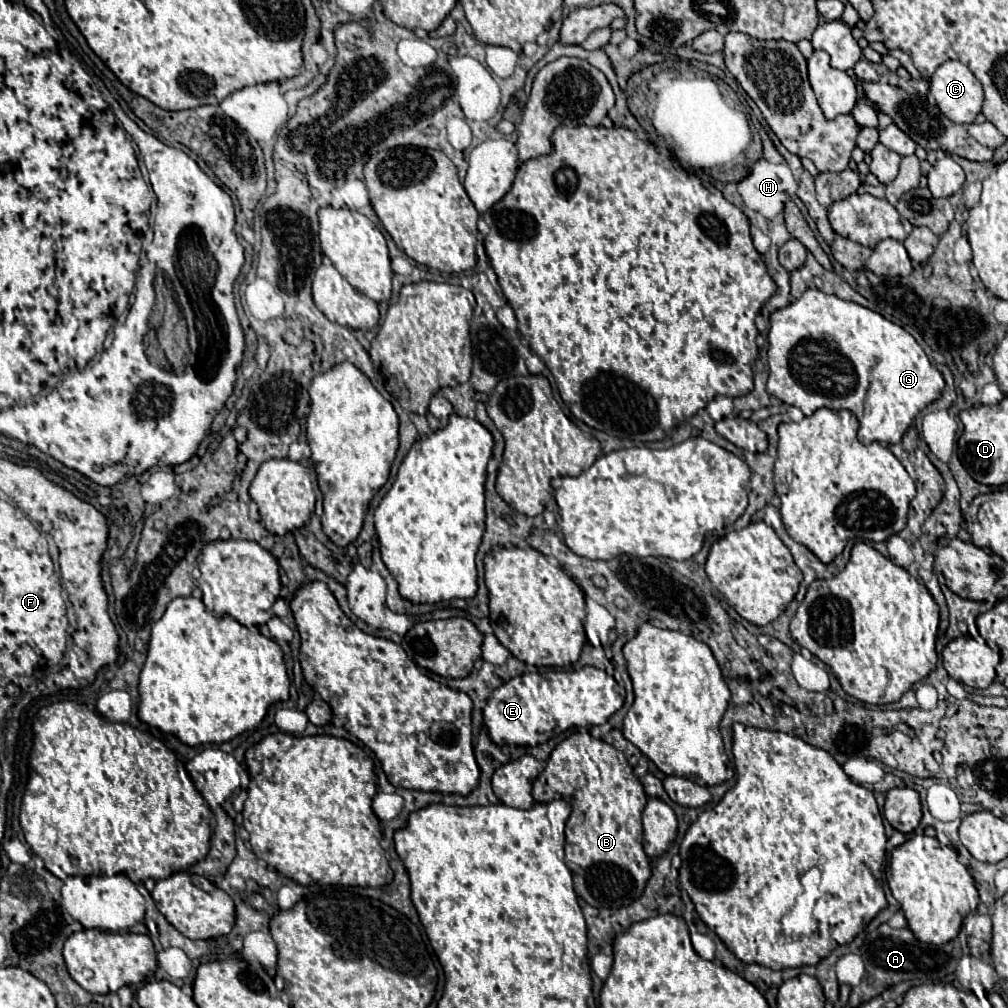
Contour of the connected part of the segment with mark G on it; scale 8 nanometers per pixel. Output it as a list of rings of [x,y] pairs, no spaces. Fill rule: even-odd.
[[[818,288],[806,290],[796,302],[770,314],[768,344],[768,394],[776,396],[784,404],[800,408],[806,416],[818,408],[850,410],[858,418],[858,440],[862,444],[900,442],[916,414],[940,398],[944,388],[942,374],[930,364],[924,350],[904,328],[860,304],[824,294]]]

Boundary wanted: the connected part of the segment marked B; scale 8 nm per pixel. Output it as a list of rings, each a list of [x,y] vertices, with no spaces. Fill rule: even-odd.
[[[574,732],[552,750],[544,772],[534,780],[532,796],[536,802],[562,798],[572,806],[566,822],[566,866],[574,878],[574,892],[582,900],[596,908],[622,908],[640,898],[652,874],[650,860],[642,848],[642,810],[648,798],[622,752],[604,740],[592,738],[588,732]]]

